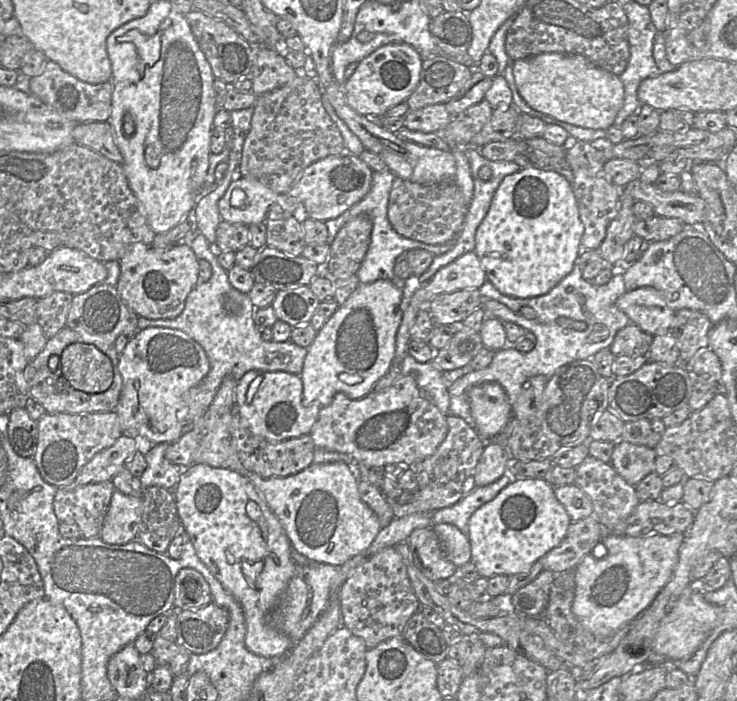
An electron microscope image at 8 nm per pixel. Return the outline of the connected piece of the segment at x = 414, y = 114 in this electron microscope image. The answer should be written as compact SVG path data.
M445 104L429 105L409 111L404 116L404 127L423 133L434 133L444 129L453 119Z

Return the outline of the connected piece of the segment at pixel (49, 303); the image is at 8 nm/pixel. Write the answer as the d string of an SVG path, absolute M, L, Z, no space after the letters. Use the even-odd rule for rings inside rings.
M57 291L38 299L37 322L41 325L47 338L55 336L66 327L73 296L69 292Z

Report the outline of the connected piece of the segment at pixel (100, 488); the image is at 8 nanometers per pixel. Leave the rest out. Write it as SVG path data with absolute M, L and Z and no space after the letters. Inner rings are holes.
M111 480L60 487L53 502L55 515L59 522L78 525L83 537L100 536L114 491Z

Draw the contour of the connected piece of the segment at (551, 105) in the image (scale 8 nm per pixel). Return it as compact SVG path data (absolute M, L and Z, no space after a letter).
M542 53L515 60L512 66L516 88L525 102L559 121L607 130L623 106L624 86L619 76L601 69L581 54Z

